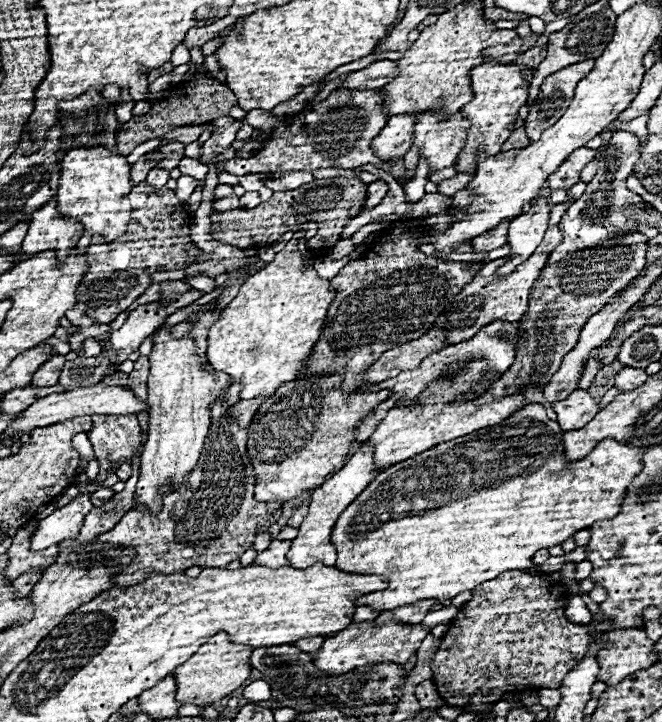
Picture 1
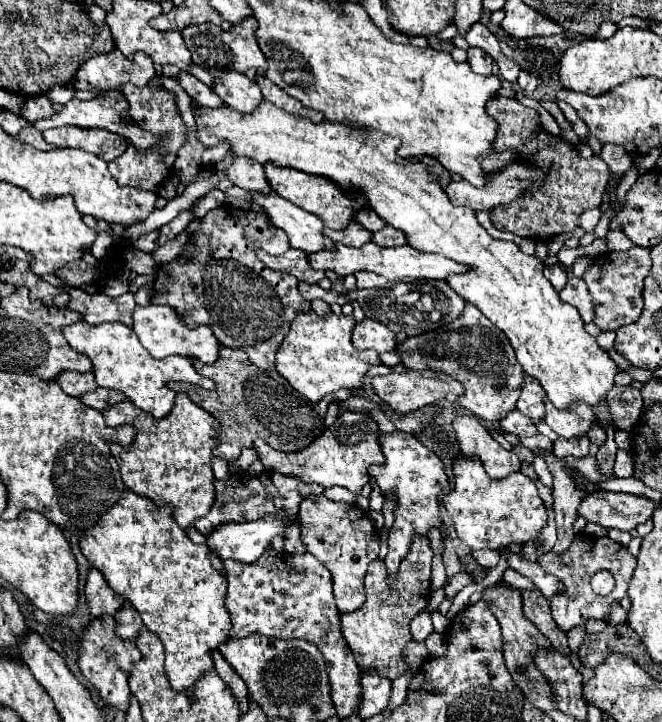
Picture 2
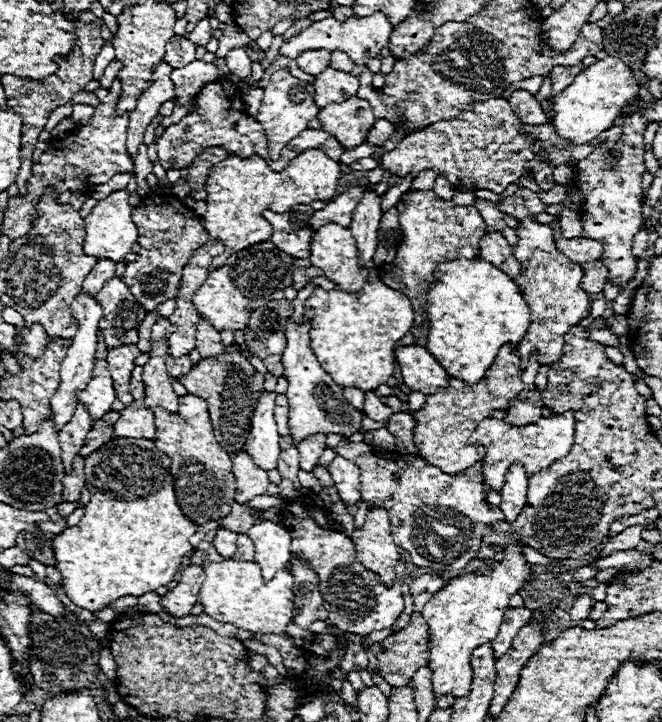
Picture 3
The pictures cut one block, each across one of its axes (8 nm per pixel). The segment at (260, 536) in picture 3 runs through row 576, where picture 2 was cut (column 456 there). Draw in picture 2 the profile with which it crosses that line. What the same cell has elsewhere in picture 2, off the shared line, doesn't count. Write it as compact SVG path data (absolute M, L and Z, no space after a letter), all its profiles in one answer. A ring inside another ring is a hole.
M368 242L360 248L352 248L352 246L344 246L344 244L336 244L334 250L320 250L316 254L308 254L308 262L314 270L332 270L338 276L348 276L360 270L370 270L376 272L388 280L402 280L402 278L428 278L428 280L446 280L446 276L450 274L462 274L464 268L462 264L442 256L442 254L426 254L420 250L414 250L412 246L404 244L404 246L394 246L394 248L380 248L374 246L374 242Z

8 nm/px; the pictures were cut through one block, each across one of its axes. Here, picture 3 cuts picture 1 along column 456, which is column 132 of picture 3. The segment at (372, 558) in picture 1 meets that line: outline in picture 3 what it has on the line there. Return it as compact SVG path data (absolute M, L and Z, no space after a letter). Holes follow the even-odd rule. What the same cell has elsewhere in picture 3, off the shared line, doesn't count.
M112 438L86 458L86 488L92 492L86 514L80 524L68 526L54 536L56 568L62 574L62 588L76 606L96 612L120 596L142 596L160 586L168 586L178 574L182 556L192 550L190 536L196 534L198 524L178 508L174 484L166 474L168 464L170 458L156 448L154 440L142 438Z

